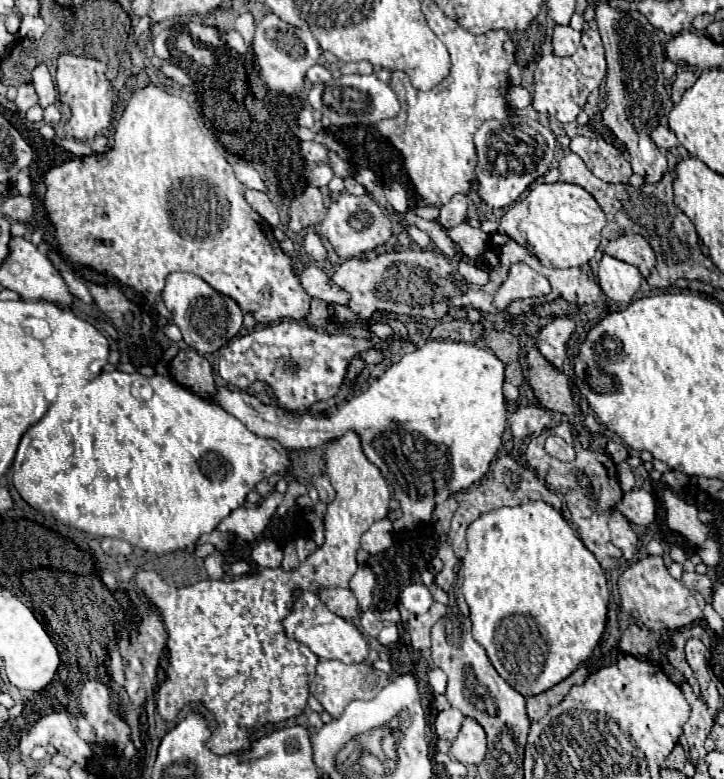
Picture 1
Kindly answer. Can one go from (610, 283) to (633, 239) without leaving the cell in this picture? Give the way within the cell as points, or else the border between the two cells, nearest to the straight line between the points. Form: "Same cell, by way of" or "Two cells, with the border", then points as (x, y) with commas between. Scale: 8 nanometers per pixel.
Two cells, with the border (604, 253), (617, 258), (617, 260), (622, 260), (627, 262), (627, 264), (636, 266), (641, 271), (644, 280)

